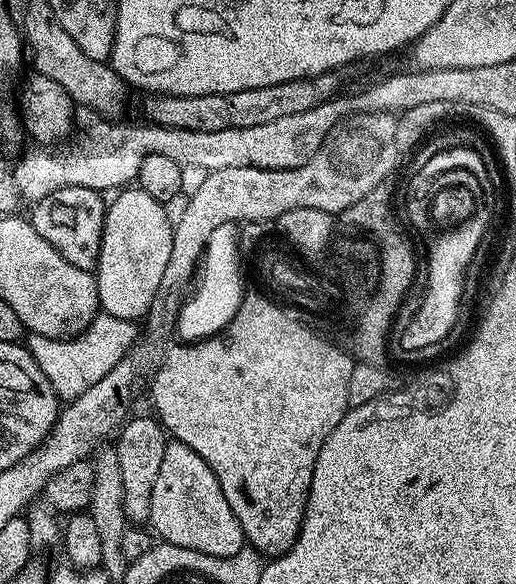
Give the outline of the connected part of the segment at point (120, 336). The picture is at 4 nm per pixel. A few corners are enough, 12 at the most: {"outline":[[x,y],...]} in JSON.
{"outline":[[101,312],[73,337],[29,334],[27,352],[58,399],[99,384],[136,338]]}

